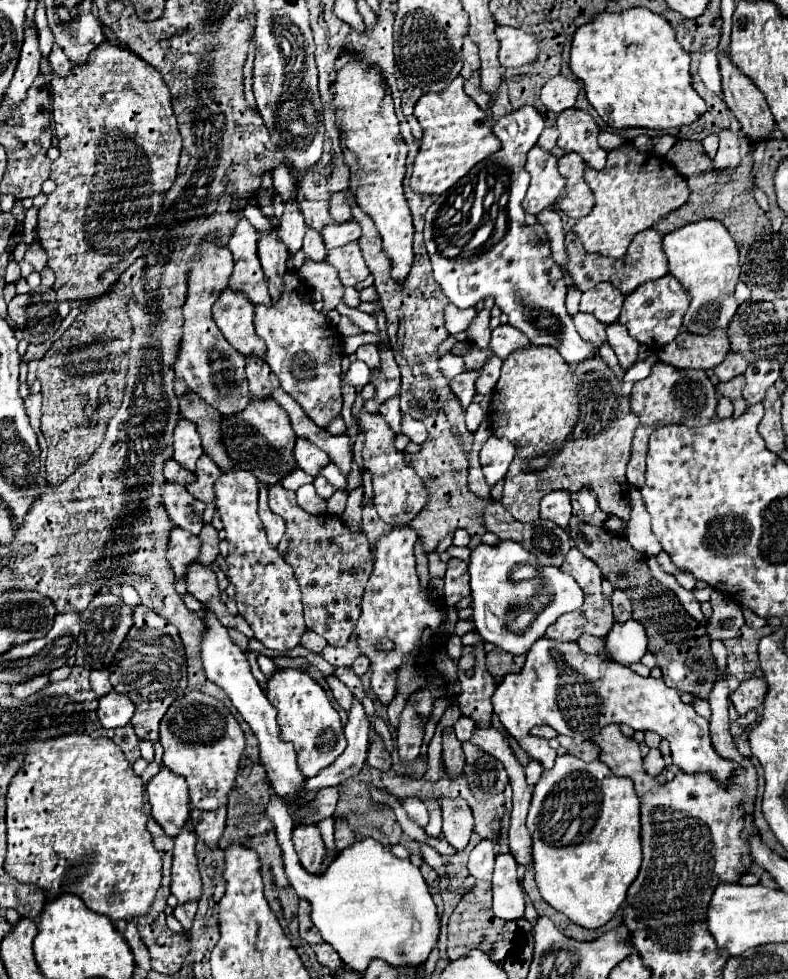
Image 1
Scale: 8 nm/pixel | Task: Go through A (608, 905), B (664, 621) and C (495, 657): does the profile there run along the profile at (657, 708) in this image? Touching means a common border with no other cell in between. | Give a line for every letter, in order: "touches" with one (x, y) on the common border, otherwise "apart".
A: touches (552, 765)
B: touches (670, 686)
C: touches (515, 672)

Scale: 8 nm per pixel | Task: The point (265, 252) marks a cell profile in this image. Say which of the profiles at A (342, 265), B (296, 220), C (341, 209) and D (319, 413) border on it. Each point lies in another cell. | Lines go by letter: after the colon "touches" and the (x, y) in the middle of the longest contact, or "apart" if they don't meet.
A: apart
B: touches (281, 241)
C: apart
D: touches (279, 296)

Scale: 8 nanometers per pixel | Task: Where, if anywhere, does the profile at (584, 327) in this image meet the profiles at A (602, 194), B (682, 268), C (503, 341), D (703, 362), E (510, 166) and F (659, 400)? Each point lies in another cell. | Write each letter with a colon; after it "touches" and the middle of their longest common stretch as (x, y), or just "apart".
A: apart
B: apart
C: apart
D: apart
E: touches (581, 336)
F: apart

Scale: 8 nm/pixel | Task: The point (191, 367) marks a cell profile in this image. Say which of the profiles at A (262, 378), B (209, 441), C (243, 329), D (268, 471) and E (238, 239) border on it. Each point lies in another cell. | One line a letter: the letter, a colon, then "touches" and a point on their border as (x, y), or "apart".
A: touches (246, 378)
B: touches (199, 396)
C: touches (220, 329)
D: touches (238, 412)
E: touches (233, 265)

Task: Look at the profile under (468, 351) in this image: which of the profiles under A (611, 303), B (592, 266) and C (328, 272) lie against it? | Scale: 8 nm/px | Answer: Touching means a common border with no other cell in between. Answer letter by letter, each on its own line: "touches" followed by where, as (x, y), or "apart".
A: apart
B: apart
C: apart

